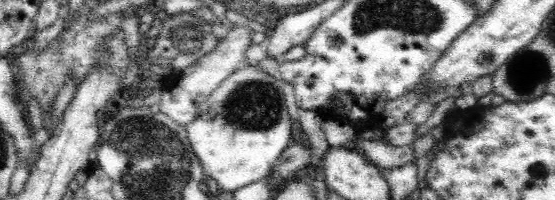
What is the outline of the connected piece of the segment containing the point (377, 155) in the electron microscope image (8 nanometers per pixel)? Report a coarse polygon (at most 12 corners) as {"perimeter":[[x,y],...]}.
{"perimeter":[[364,141],[356,148],[380,171],[413,161],[413,147]]}

